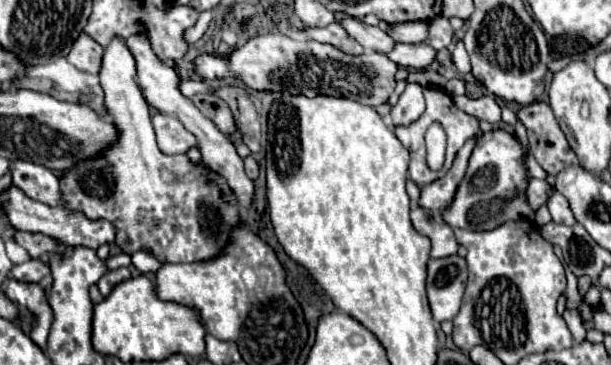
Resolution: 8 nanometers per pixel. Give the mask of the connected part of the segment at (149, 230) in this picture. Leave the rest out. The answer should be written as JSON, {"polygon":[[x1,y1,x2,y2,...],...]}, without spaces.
{"polygon":[[114,38,110,46,106,46,104,50,100,84,106,94,106,108,120,130,120,138,118,144,112,146,98,160,88,164,86,162,78,164,66,172,66,176,60,182,64,194,64,206,70,210,80,210,88,218,110,220,118,230,116,244,126,254,134,254,142,248,148,248,162,262,198,262,198,260,214,258,218,250,222,250,228,244,230,230,240,222,240,212,238,212,240,208,236,204,230,186,216,172,210,172,208,178,212,182,208,182,208,178,202,176,202,168,206,168,206,164,188,162,184,154,168,156,160,152,150,122,148,104,136,82,136,62,130,50,124,46,122,38]]}

